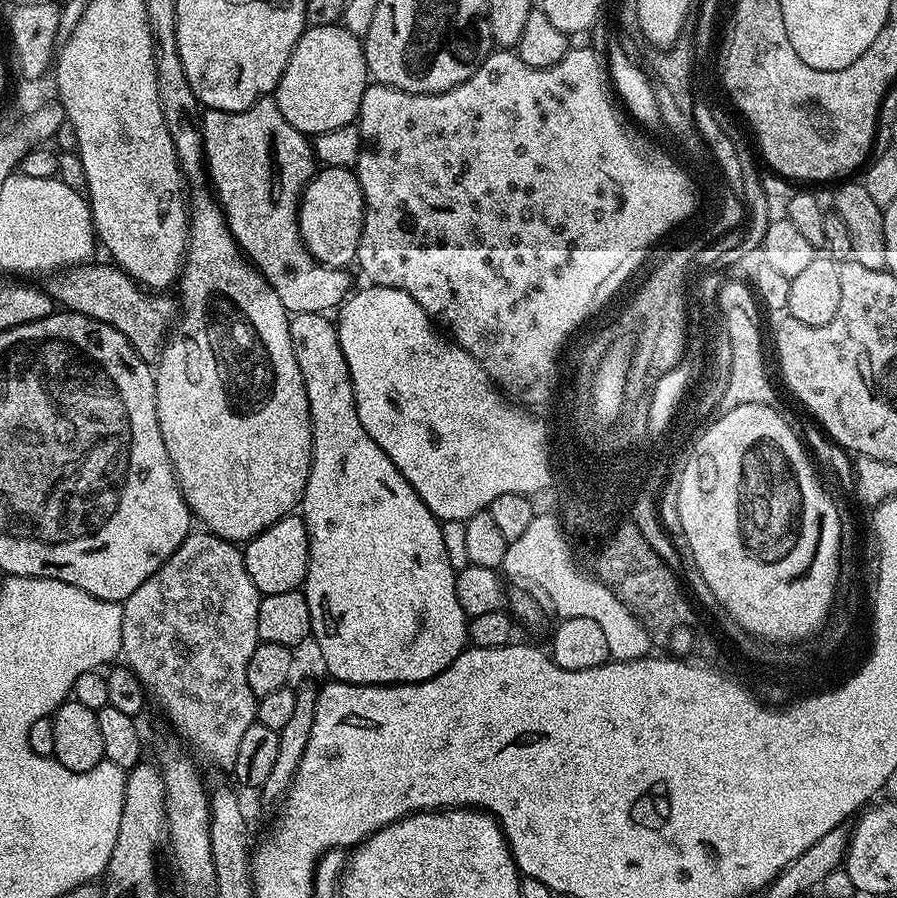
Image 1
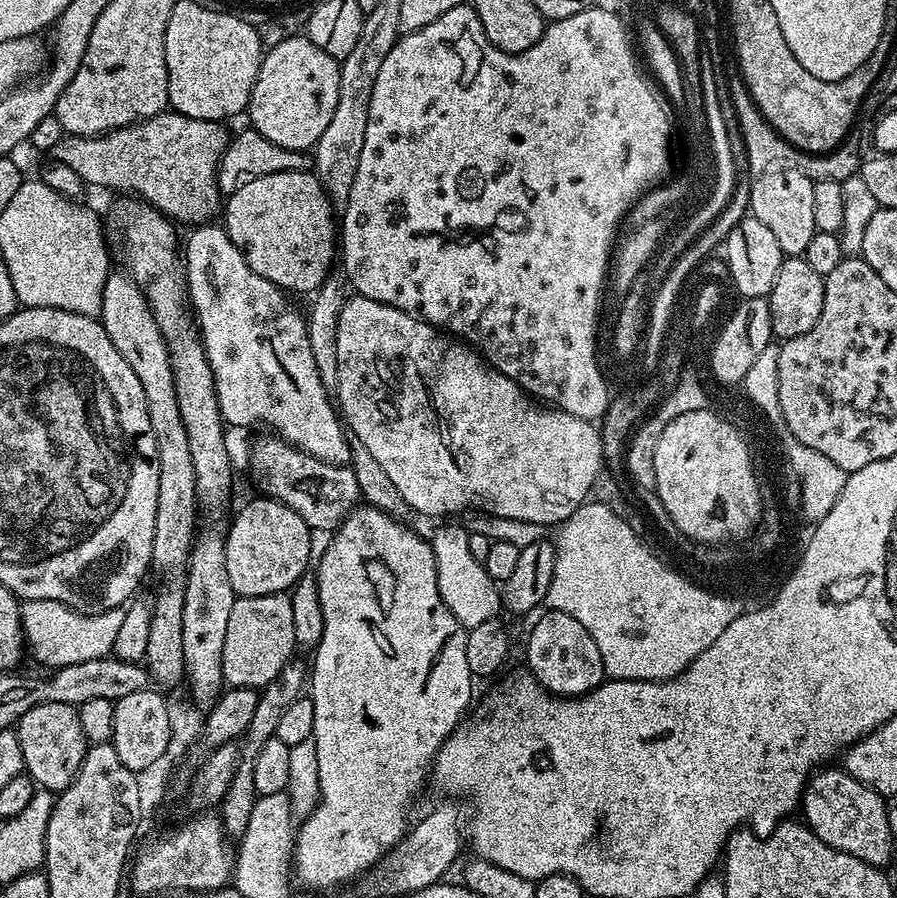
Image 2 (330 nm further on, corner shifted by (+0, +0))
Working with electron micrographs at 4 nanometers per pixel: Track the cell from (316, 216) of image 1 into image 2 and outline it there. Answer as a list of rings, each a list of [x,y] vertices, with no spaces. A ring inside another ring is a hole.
[[[311,171],[266,174],[266,178],[254,178],[254,182],[246,182],[242,190],[231,192],[222,208],[222,226],[254,274],[262,274],[262,278],[274,282],[285,293],[312,294],[323,286],[324,279],[333,271],[332,263],[338,260],[338,220],[332,217],[332,211],[332,201]]]

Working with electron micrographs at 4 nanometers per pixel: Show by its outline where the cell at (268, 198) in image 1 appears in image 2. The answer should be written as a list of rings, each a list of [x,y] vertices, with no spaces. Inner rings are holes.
[[[165,110],[151,116],[148,120],[139,120],[125,128],[116,128],[103,136],[64,135],[62,142],[54,146],[51,159],[66,162],[74,174],[84,179],[85,185],[96,188],[113,188],[116,194],[131,194],[157,208],[163,216],[177,225],[195,226],[207,224],[212,216],[221,211],[222,193],[216,185],[216,172],[220,169],[220,160],[228,149],[230,132],[219,120],[199,120],[186,118],[186,114]]]

